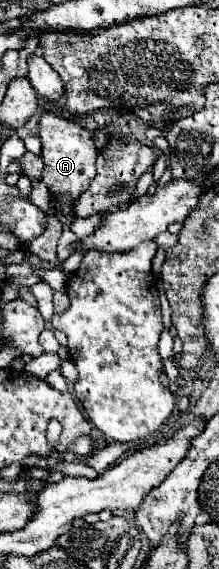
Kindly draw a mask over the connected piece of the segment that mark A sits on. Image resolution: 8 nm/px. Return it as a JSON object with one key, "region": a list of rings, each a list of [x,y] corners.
{"region":[[[44,111],[38,121],[38,127],[40,127],[40,141],[42,141],[40,155],[44,159],[44,171],[42,171],[40,181],[50,189],[56,217],[62,223],[62,235],[58,239],[58,259],[60,259],[60,263],[64,263],[72,255],[70,243],[78,243],[78,237],[70,231],[70,223],[74,219],[74,211],[70,211],[70,203],[74,203],[74,199],[78,199],[80,193],[84,193],[90,187],[90,183],[96,175],[94,163],[96,163],[98,151],[94,147],[90,129],[86,129],[74,121],[68,121],[54,111]]]}

